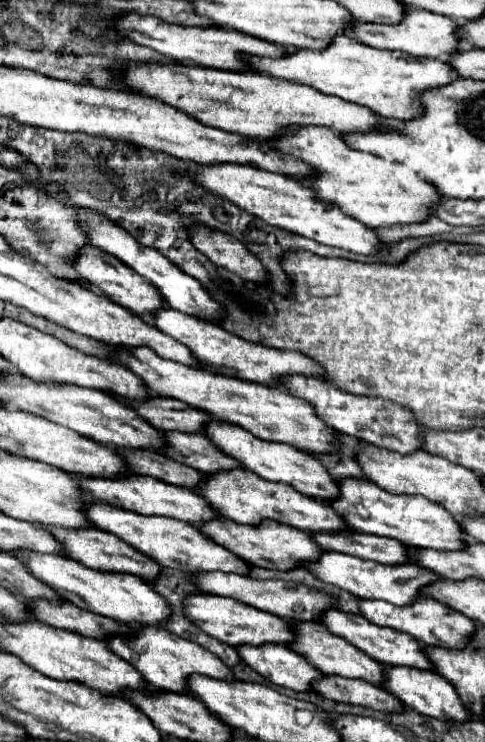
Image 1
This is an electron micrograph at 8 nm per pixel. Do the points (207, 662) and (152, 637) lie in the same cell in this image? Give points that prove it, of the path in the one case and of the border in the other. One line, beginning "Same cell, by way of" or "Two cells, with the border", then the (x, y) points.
Same cell, by way of (179, 653)

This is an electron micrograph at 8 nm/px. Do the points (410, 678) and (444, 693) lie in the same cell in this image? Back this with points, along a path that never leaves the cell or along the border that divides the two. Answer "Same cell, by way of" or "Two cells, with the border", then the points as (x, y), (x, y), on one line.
Same cell, by way of (430, 677)

